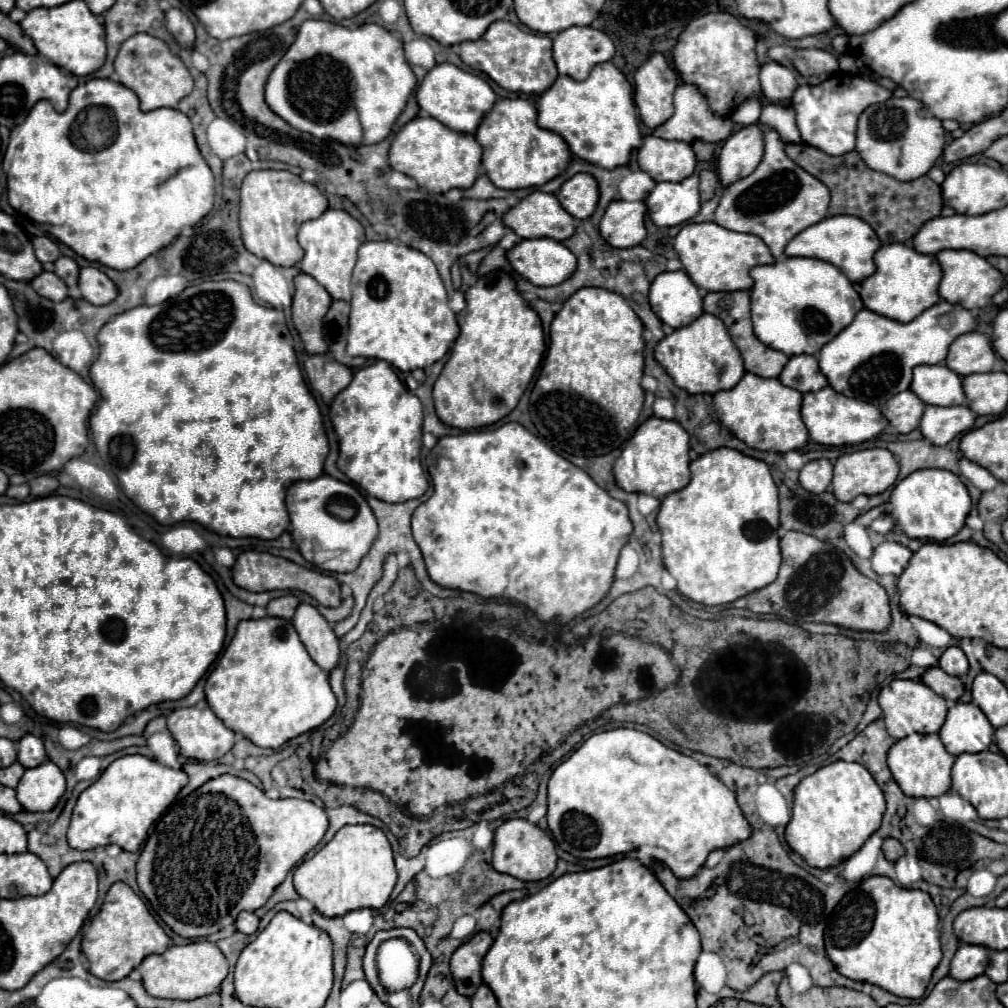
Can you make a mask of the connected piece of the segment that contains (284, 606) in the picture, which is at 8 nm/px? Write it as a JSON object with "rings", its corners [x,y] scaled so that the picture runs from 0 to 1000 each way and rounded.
{"rings":[[[286,588],[286,590],[280,590],[280,592],[270,594],[270,596],[264,600],[264,606],[266,606],[266,610],[270,610],[270,612],[290,614],[296,598],[298,598],[298,596],[296,596],[292,590]]]}

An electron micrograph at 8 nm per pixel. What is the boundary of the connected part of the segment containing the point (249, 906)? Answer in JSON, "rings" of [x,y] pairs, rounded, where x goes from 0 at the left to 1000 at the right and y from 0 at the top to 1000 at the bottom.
{"rings":[[[232,769],[208,773],[181,795],[175,795],[155,816],[137,852],[137,878],[161,914],[185,932],[210,928],[232,916],[238,904],[254,904],[284,872],[325,822],[319,801],[300,793],[268,793],[260,783]]]}

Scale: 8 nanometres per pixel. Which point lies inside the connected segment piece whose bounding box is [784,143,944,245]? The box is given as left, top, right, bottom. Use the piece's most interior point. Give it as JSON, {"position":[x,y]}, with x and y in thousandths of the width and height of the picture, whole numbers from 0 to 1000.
{"position":[888,208]}

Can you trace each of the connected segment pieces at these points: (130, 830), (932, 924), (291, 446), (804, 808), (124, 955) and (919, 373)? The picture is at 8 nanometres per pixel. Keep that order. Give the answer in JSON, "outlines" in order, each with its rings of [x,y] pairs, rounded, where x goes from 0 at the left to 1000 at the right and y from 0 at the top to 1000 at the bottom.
{"outlines":[[[[125,749],[115,753],[95,777],[79,787],[67,820],[69,840],[95,842],[113,836],[123,844],[139,844],[149,818],[169,801],[185,777],[187,769],[181,763],[163,761],[143,749]]],[[[859,870],[827,900],[817,939],[837,969],[861,973],[891,989],[913,991],[935,949],[929,898],[919,884],[891,880],[883,870]]],[[[202,279],[196,283],[185,285],[173,297],[159,303],[137,303],[131,305],[97,328],[99,352],[89,364],[89,376],[98,390],[97,404],[89,414],[89,426],[99,453],[105,459],[105,465],[115,471],[117,481],[123,491],[131,495],[141,507],[151,511],[159,521],[173,521],[181,517],[192,517],[212,527],[216,531],[228,533],[254,533],[254,535],[274,535],[286,521],[288,513],[282,501],[284,485],[298,475],[313,475],[319,471],[321,455],[325,451],[325,434],[319,422],[319,412],[310,394],[308,386],[302,380],[298,370],[294,350],[290,344],[290,332],[286,328],[282,311],[272,305],[256,303],[248,287],[234,279]]],[[[827,755],[790,779],[786,814],[780,818],[780,834],[802,858],[813,862],[827,860],[849,846],[873,820],[877,803],[877,787],[857,759]]],[[[113,876],[103,892],[99,906],[83,920],[81,943],[87,951],[89,965],[103,973],[119,973],[135,961],[145,947],[163,945],[169,930],[147,904],[145,896],[125,876]]],[[[913,362],[907,366],[903,386],[919,402],[954,402],[958,392],[954,390],[954,374],[938,362]]]]}

